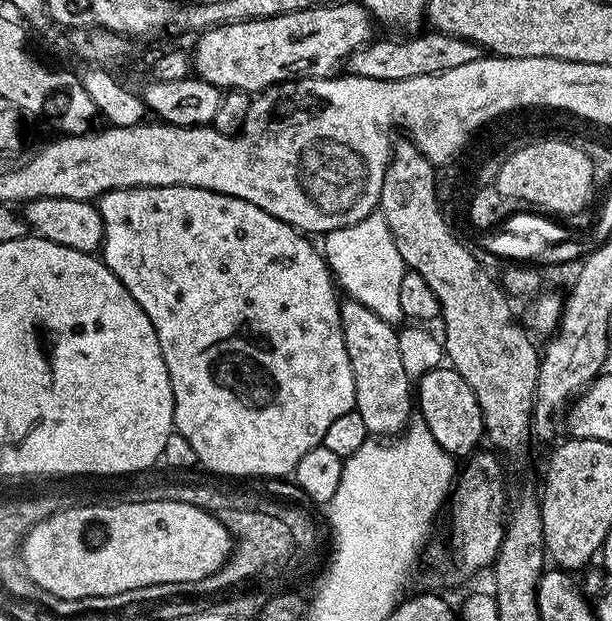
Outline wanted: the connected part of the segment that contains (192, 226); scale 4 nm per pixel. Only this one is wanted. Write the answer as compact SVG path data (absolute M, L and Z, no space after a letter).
M136 186L135 188L119 188L101 195L96 203L97 211L103 216L103 228L105 229L105 244L103 247L103 261L107 269L115 275L123 284L123 288L127 288L127 292L131 292L131 296L135 300L135 304L139 304L139 308L143 308L143 312L147 312L147 316L151 320L151 328L155 328L155 336L159 340L159 348L163 360L167 364L167 376L171 380L171 392L173 393L173 424L176 433L183 436L183 440L187 440L187 444L191 444L191 448L195 448L195 456L198 463L209 470L214 470L217 474L230 474L233 478L281 478L292 475L295 464L299 464L299 460L303 460L306 452L311 452L311 448L321 445L323 436L327 436L327 427L330 426L336 418L344 416L347 412L351 412L355 408L355 376L351 372L351 360L347 356L347 344L343 340L343 324L341 323L341 302L338 287L335 285L335 279L329 272L329 266L325 263L325 255L320 249L317 250L312 246L310 239L301 231L293 226L287 225L283 220L279 220L275 216L271 216L267 212L263 212L263 208L259 208L255 204L251 204L247 200L239 200L235 196L227 196L219 192L211 192L207 188L191 188L190 186Z

